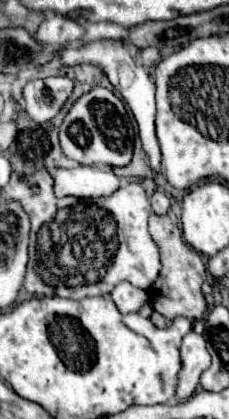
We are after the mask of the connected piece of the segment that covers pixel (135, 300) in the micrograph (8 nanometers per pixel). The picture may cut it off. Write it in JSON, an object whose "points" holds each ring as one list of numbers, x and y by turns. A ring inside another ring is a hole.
{"points":[[119,283,111,291,111,299,121,313,133,313,139,311,145,303,149,303,149,293,133,287,131,283]]}

